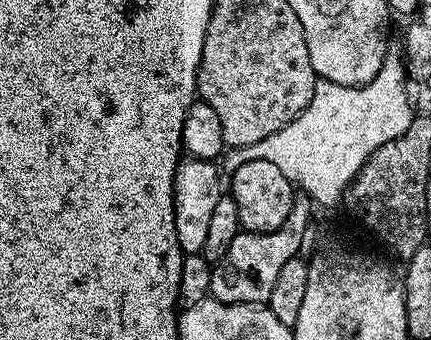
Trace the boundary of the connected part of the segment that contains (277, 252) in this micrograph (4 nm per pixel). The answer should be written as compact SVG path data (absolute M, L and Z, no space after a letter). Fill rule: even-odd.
M299 196L289 212L289 220L285 220L280 230L268 234L239 233L237 240L233 240L229 247L229 252L225 252L225 256L212 265L210 297L216 298L218 302L244 302L250 306L266 304L269 296L273 296L273 287L277 285L281 268L299 253L301 236L313 222L311 209L312 203L306 197Z

